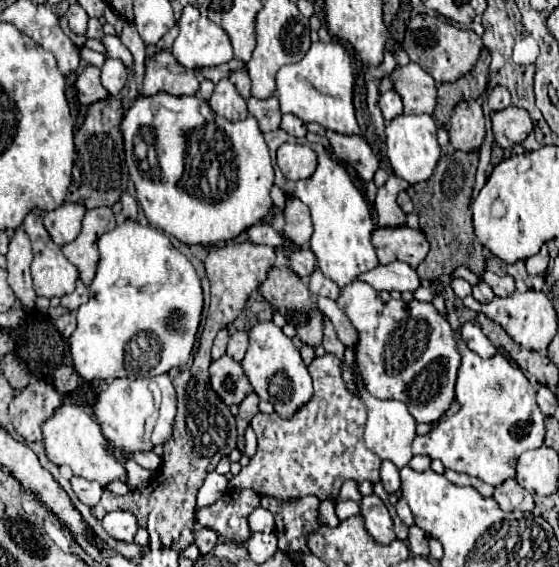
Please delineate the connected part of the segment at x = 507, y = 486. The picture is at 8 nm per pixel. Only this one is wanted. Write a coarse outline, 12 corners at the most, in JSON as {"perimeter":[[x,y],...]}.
{"perimeter":[[513,477],[493,497],[503,511],[531,511],[533,495]]}

